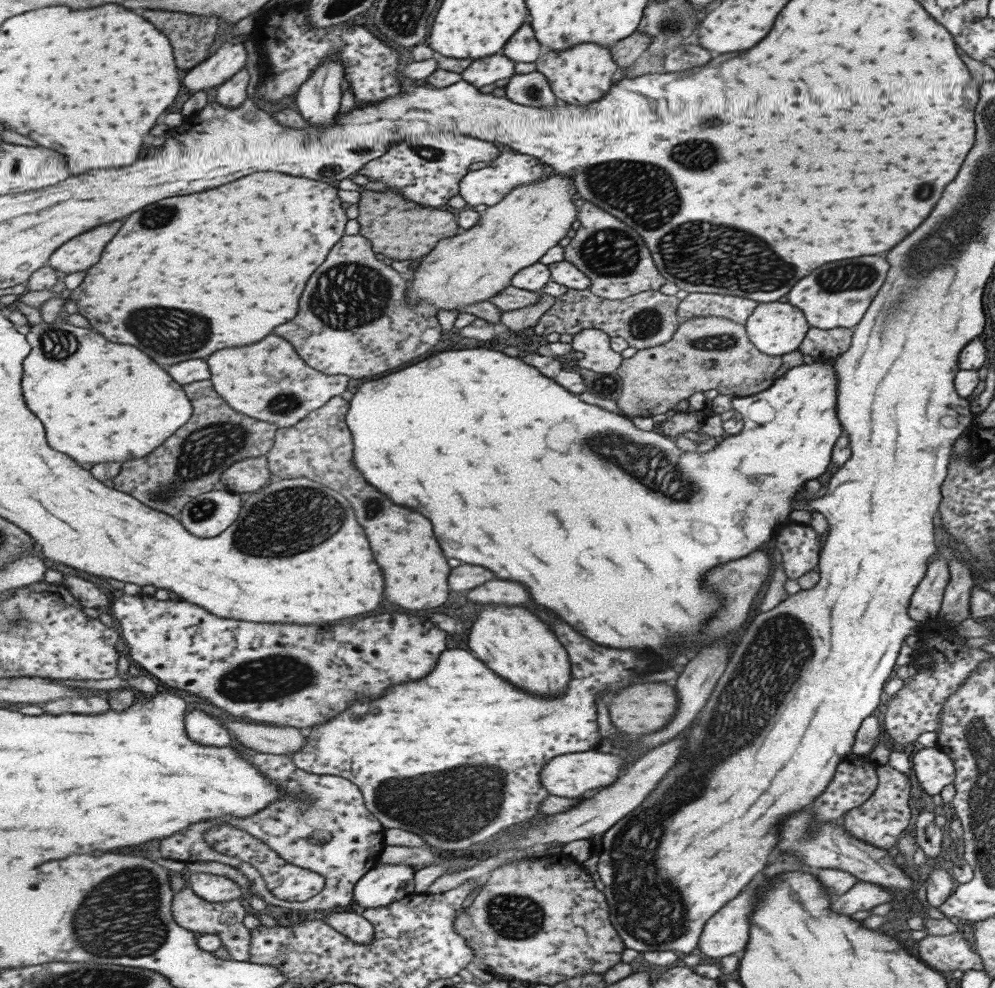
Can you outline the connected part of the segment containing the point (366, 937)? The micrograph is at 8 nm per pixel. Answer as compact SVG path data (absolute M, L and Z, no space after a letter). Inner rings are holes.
M353 911L335 912L326 916L325 921L354 942L370 944L374 941L376 934L373 923L362 914L359 915Z

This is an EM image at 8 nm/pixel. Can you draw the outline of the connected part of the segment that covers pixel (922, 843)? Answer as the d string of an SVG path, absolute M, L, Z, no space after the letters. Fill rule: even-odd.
M914 812L915 842L921 848L928 863L941 852L941 830L933 823L933 812Z

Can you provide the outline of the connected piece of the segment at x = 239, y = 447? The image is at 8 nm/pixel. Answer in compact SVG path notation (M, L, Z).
M212 380L191 382L184 385L194 406L191 420L175 435L157 448L153 456L131 460L123 466L121 474L113 480L115 488L127 492L150 508L157 508L171 516L181 516L183 508L196 496L209 493L223 473L236 462L269 454L276 443L277 424L255 420L237 412L216 391Z

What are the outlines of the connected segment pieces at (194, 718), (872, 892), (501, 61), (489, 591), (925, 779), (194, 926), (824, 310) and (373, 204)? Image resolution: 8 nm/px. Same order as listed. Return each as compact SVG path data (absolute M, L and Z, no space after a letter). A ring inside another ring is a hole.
M193 709L186 715L185 724L189 736L193 736L195 742L223 748L233 742L231 732L223 722L203 710Z
M857 881L847 892L834 897L829 905L832 912L853 914L859 910L869 910L873 906L890 902L893 899L889 892L879 884Z
M495 54L495 56L489 56L489 58L481 58L481 60L475 60L465 72L465 80L469 80L469 84L477 84L477 88L483 88L487 84L493 84L497 80L505 80L505 78L511 78L516 74L516 63L507 58L507 56L501 56L501 54Z
M491 580L485 586L479 586L475 590L469 592L469 598L481 604L523 604L531 600L529 590L519 584L519 582L511 582L511 580Z
M937 747L921 748L913 754L911 762L921 790L929 796L939 794L941 788L951 784L954 779L955 771L951 759Z
M186 886L177 892L177 904L173 904L173 916L176 917L177 924L192 930L199 936L208 934L218 934L229 948L232 960L249 961L251 959L252 932L245 928L243 918L247 916L245 906L241 904L239 898L229 902L209 902L201 898L191 886Z
M859 256L851 260L837 260L823 264L801 278L787 294L787 302L799 308L813 328L852 328L864 315L864 312L875 296L877 288L885 280L887 262L883 256ZM863 294L863 296L853 296Z
M389 188L384 192L363 190L357 204L359 212L356 220L360 223L360 235L373 240L373 248L377 248L377 252L381 254L387 254L393 260L413 260L427 256L443 238L451 238L463 232L455 214L422 206L395 189Z

